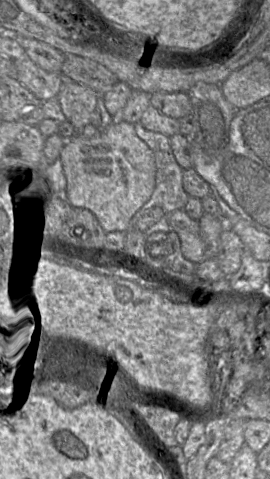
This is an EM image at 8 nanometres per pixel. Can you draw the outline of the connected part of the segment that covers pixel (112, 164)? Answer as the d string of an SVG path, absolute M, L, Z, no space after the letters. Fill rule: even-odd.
M115 120L94 137L76 134L66 140L59 159L66 177L64 197L72 207L92 212L106 233L128 231L133 215L155 188L154 153L137 136L134 124L124 120Z

